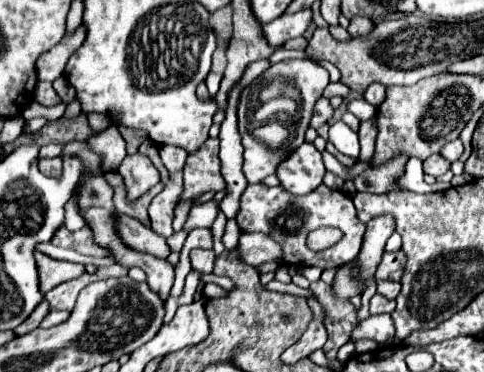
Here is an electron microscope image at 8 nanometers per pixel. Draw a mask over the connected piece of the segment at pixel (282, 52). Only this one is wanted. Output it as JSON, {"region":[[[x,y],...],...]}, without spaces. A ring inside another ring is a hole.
{"region":[[[281,47],[277,53],[273,53],[273,57],[269,57],[269,61],[271,63],[277,63],[277,61],[283,61],[283,59],[290,58],[309,58],[305,51],[295,51],[295,49],[285,49],[285,47]]]}

